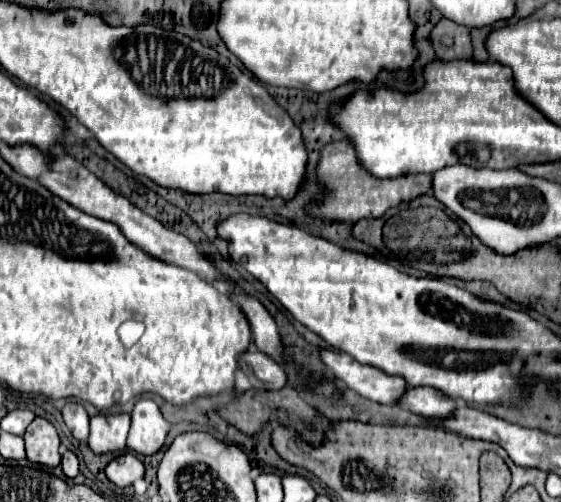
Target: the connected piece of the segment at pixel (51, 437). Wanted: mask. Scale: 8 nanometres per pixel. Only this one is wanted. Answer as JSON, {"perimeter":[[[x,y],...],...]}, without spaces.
{"perimeter":[[[35,417],[33,423],[27,427],[23,439],[25,439],[25,449],[27,449],[29,461],[49,465],[49,467],[57,467],[61,463],[59,435],[47,419]]]}

